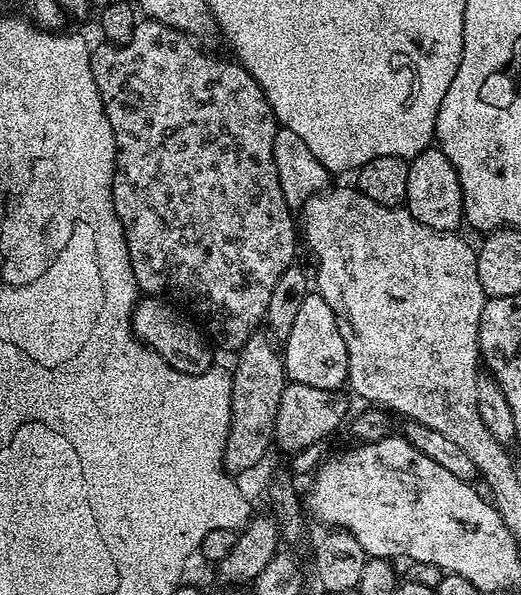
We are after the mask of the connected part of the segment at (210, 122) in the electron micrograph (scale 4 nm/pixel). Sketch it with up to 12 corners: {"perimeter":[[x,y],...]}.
{"perimeter":[[141,19],[92,69],[137,289],[239,350],[293,267],[278,125]]}

